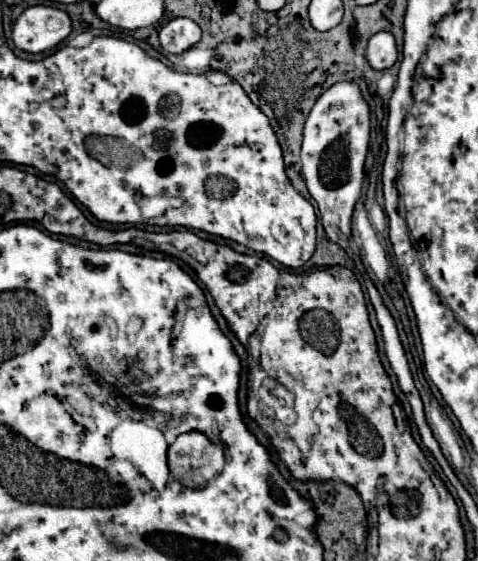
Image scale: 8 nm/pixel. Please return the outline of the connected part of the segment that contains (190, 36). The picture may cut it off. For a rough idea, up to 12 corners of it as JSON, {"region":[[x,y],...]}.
{"region":[[174,18],[158,32],[168,54],[182,54],[200,40],[190,18]]}

